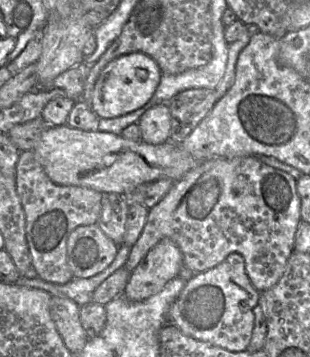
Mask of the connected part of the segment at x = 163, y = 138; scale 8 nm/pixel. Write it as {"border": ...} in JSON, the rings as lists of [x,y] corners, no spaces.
{"border":[[[163,103],[149,108],[140,117],[138,124],[143,142],[152,145],[168,142],[171,128],[169,105]]]}

